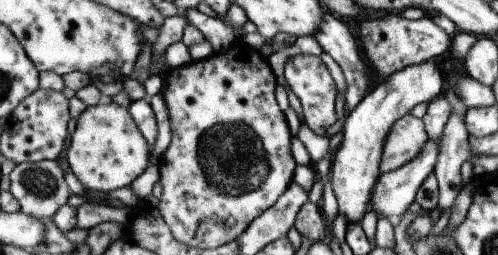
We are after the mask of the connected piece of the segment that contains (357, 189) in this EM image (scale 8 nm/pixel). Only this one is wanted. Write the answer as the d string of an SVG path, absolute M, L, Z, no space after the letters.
M426 60L425 63L402 68L401 71L396 71L393 75L390 75L388 79L377 82L375 87L350 113L350 116L346 117L343 128L343 139L333 154L329 172L329 179L338 202L339 213L344 216L346 224L360 222L368 214L368 211L371 210L370 204L373 204L374 188L377 187L377 182L382 175L381 162L386 144L386 135L392 128L393 123L396 123L401 116L408 114L417 104L422 104L422 102L429 103L431 100L442 95L446 87L443 74L443 69L438 68L438 65L433 60Z

